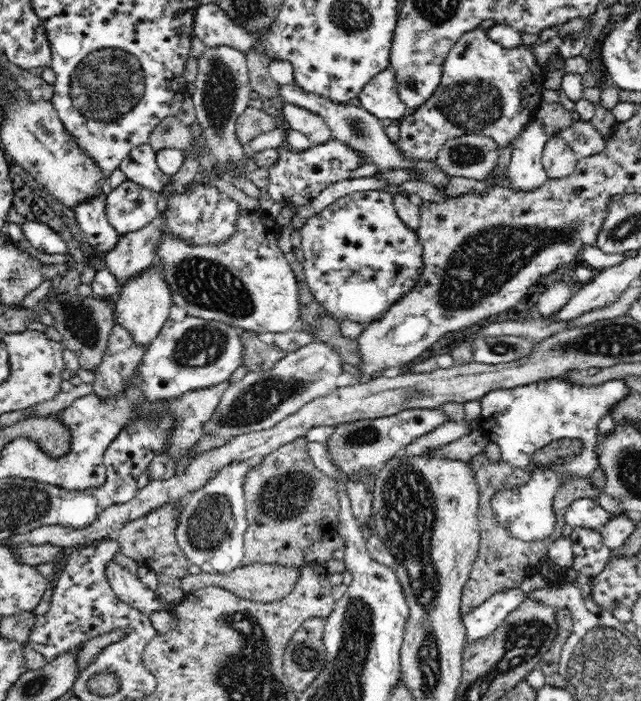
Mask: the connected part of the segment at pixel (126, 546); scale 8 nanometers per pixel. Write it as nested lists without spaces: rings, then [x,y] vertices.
[[[168,503],[166,506],[160,506],[144,517],[128,522],[122,530],[115,535],[119,543],[119,550],[128,558],[138,562],[139,566],[146,566],[156,575],[168,575],[170,578],[184,579],[189,576],[188,566],[190,565],[187,557],[179,548],[175,538],[176,530],[183,510],[183,504]]]

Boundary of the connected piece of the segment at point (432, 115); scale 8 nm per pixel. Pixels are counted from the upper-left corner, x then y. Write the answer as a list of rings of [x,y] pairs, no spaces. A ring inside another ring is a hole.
[[[482,28],[467,32],[449,51],[440,84],[434,94],[423,106],[397,122],[400,128],[397,141],[399,150],[406,158],[412,158],[412,161],[433,162],[447,140],[462,134],[488,136],[496,141],[498,148],[508,148],[538,111],[545,74],[545,68],[536,61],[533,46],[506,49],[490,40]]]

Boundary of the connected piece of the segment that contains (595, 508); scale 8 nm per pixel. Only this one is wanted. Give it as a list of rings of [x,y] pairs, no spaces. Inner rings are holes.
[[[580,498],[566,510],[565,523],[573,528],[598,530],[604,527],[612,515],[603,510],[596,499]]]

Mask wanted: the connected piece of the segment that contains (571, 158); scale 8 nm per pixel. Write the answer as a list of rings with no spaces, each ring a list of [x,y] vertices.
[[[549,137],[543,148],[542,165],[552,179],[566,178],[575,172],[580,156],[560,137]]]

